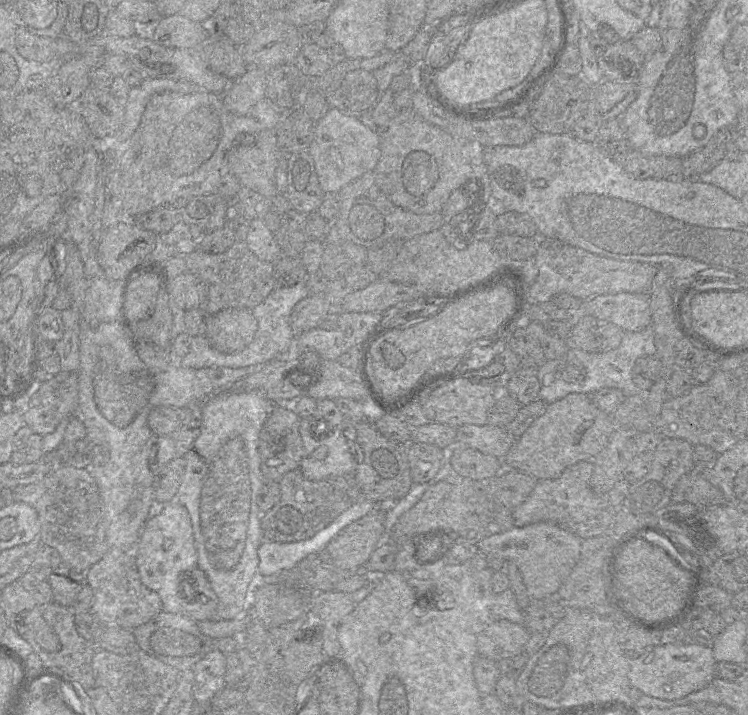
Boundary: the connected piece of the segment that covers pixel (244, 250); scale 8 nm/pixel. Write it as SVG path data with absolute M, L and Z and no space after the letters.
M235 241L231 247L218 254L196 248L185 261L187 271L200 276L208 284L208 296L202 308L209 315L228 308L251 310L276 288L273 278L274 263L260 260L245 241Z

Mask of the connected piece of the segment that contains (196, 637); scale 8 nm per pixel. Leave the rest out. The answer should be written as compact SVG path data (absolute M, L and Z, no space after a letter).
M161 611L147 623L131 631L141 651L174 667L180 672L192 669L198 661L214 650L214 640L217 640L204 635L200 631L197 621L190 617L165 611Z

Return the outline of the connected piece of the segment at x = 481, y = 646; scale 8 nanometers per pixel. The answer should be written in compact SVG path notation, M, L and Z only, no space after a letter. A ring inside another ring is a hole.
M508 620L493 621L477 638L479 656L493 661L514 659L524 653L531 633L525 625Z

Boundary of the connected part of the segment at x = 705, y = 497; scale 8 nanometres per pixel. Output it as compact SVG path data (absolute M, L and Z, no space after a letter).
M696 468L679 479L672 491L671 503L690 503L700 508L729 504L724 494Z

